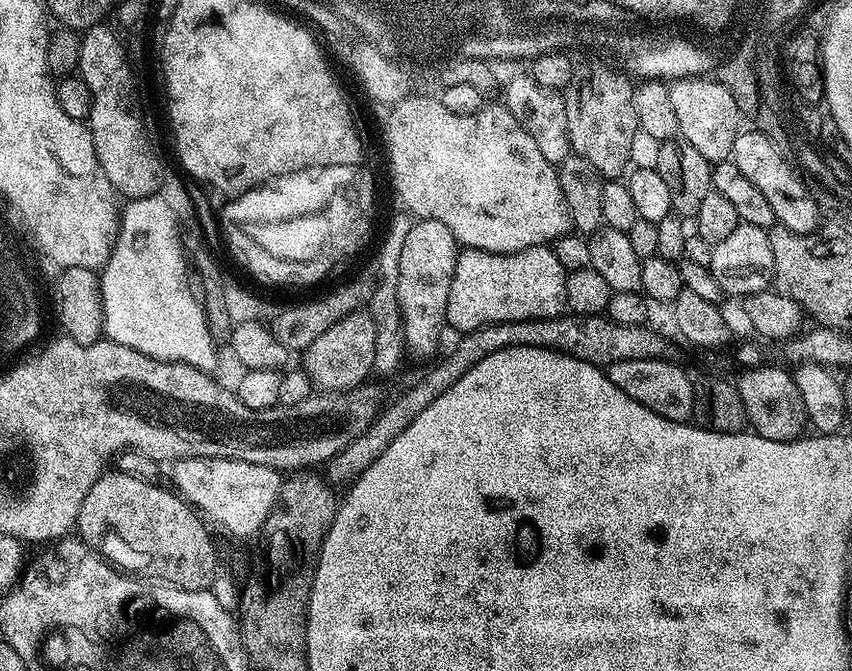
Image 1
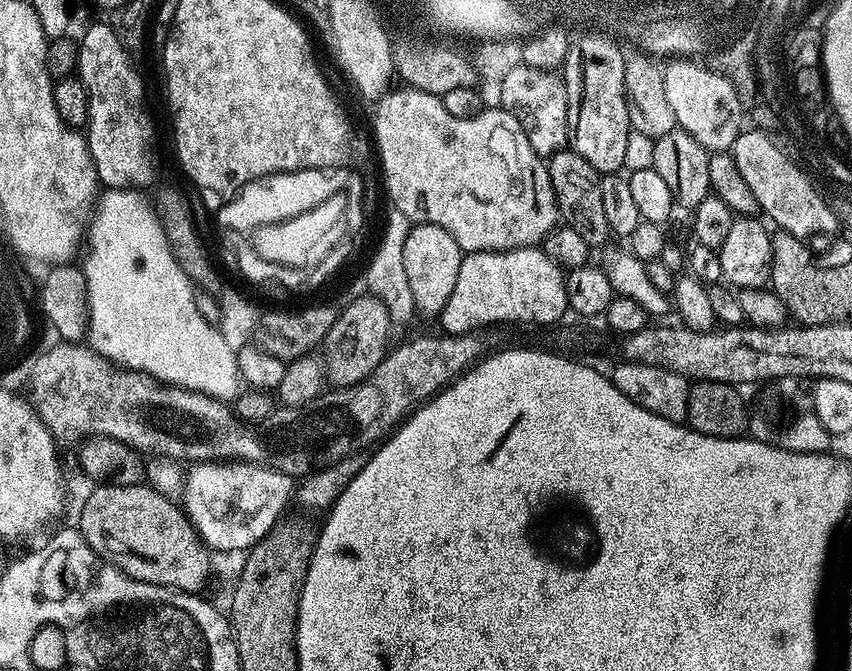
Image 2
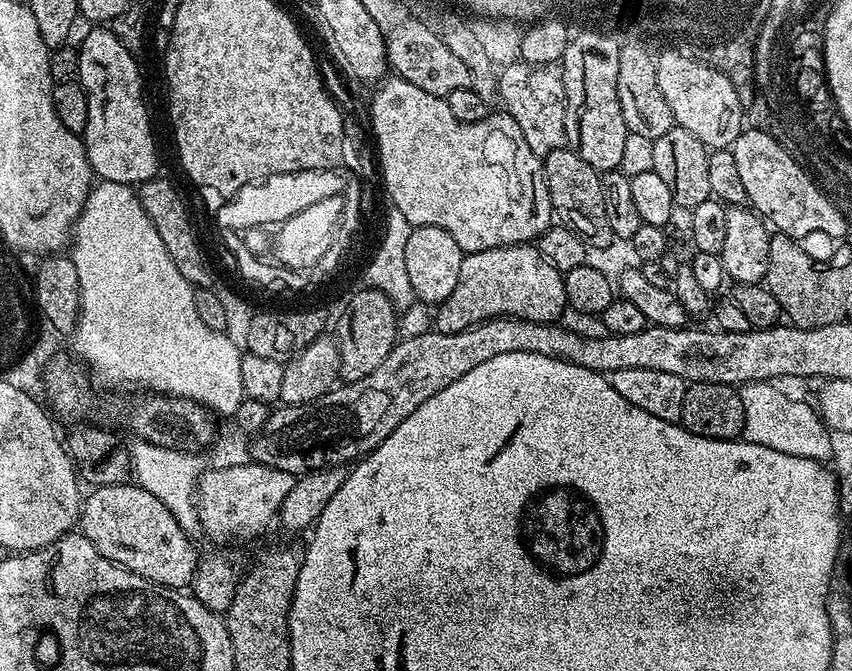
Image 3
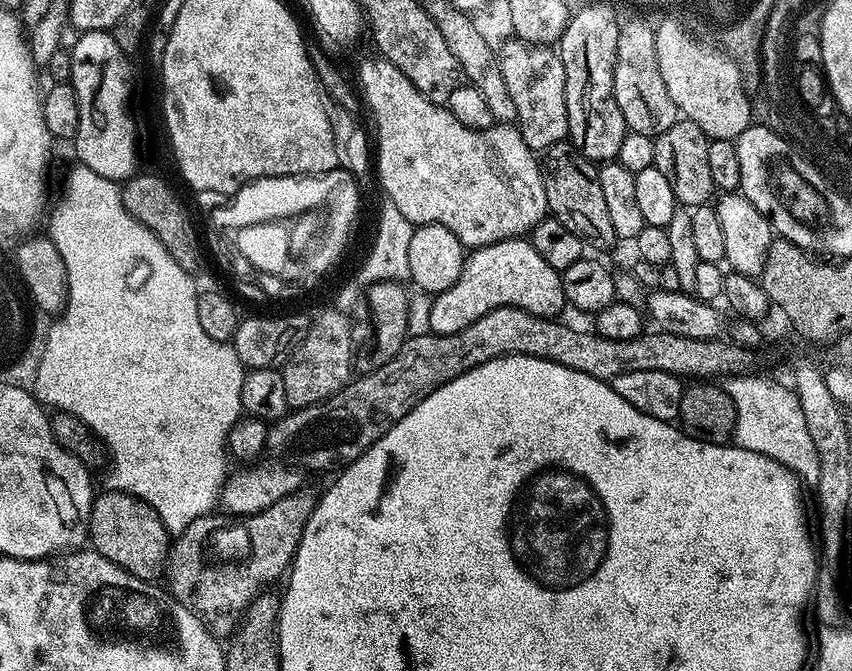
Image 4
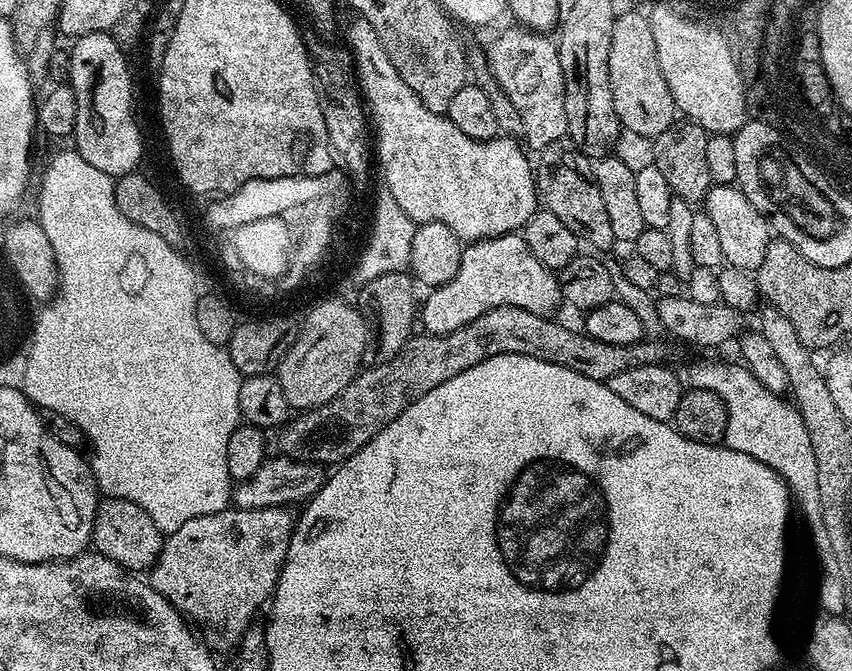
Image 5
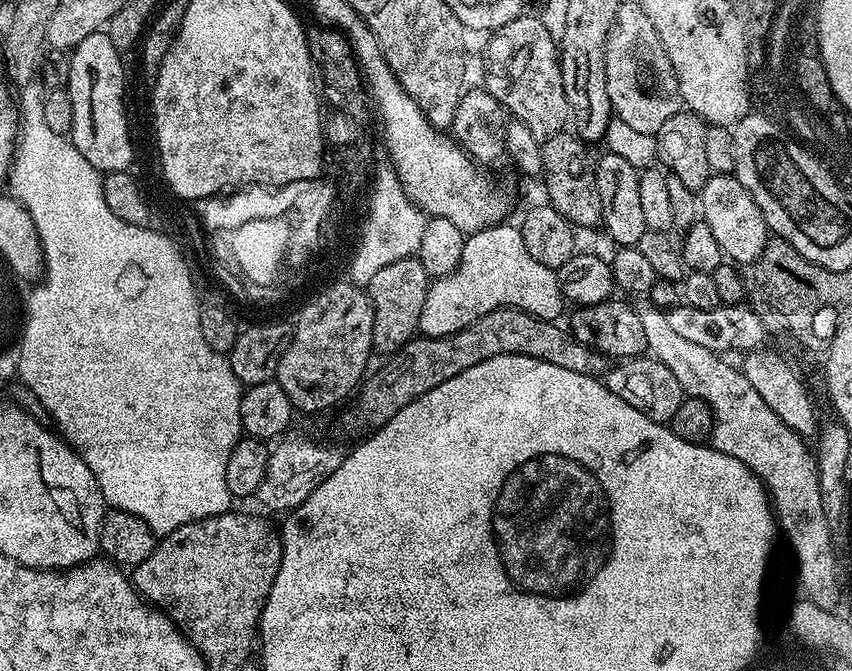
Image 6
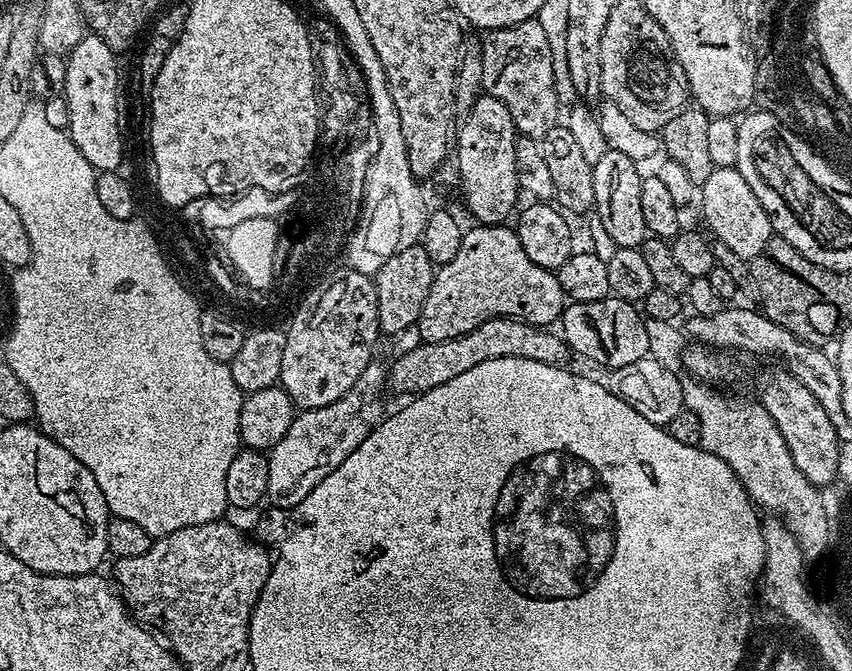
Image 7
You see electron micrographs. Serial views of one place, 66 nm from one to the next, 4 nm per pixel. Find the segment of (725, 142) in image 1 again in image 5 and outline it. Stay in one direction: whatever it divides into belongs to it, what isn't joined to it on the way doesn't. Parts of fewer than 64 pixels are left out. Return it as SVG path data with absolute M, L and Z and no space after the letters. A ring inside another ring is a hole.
M672 6L654 9L650 19L658 62L677 109L709 134L727 136L736 133L749 119L748 98L740 89L740 80L729 60L724 40L708 29L697 27L695 21L677 15Z

